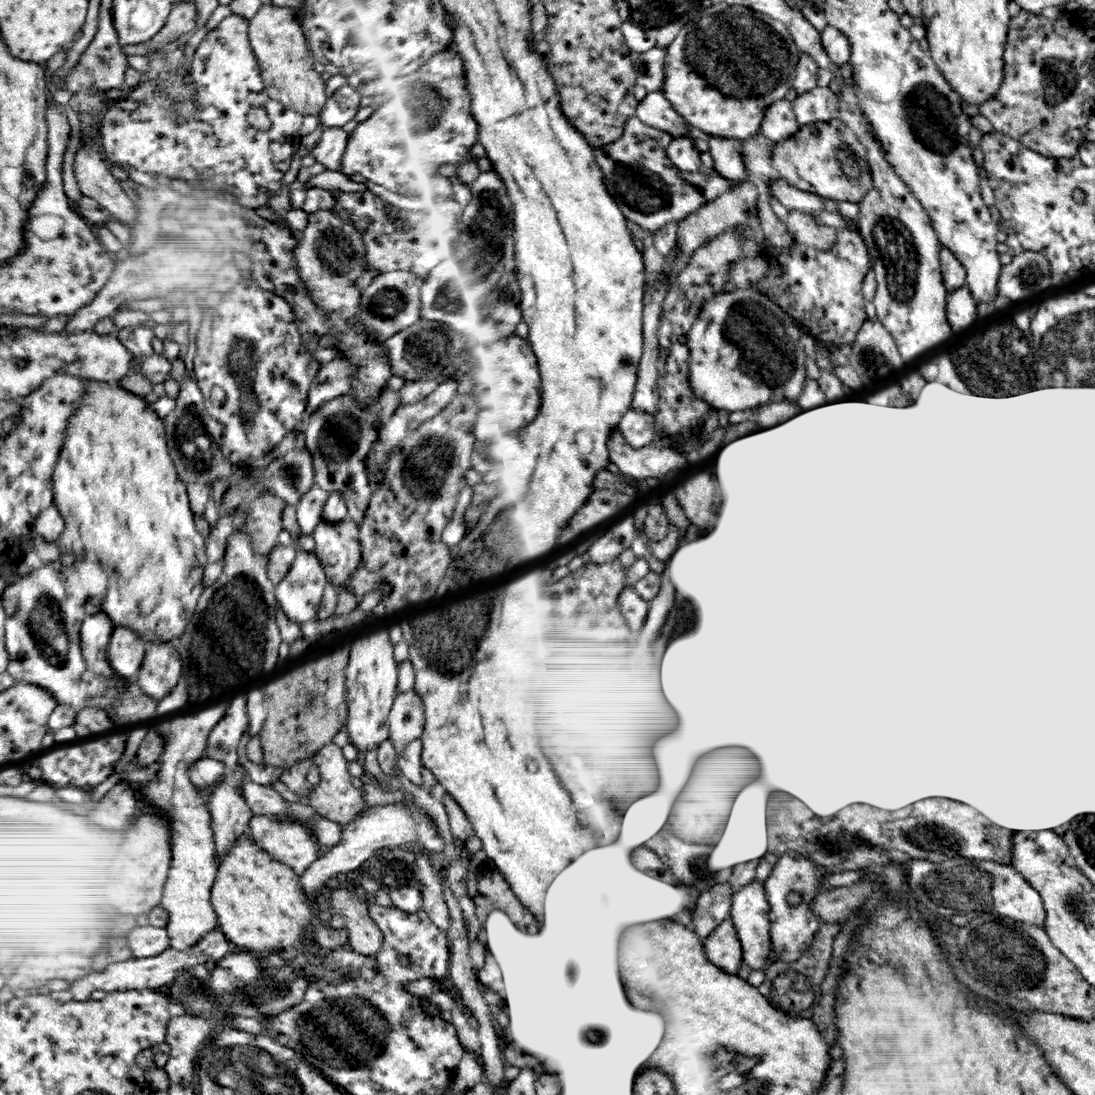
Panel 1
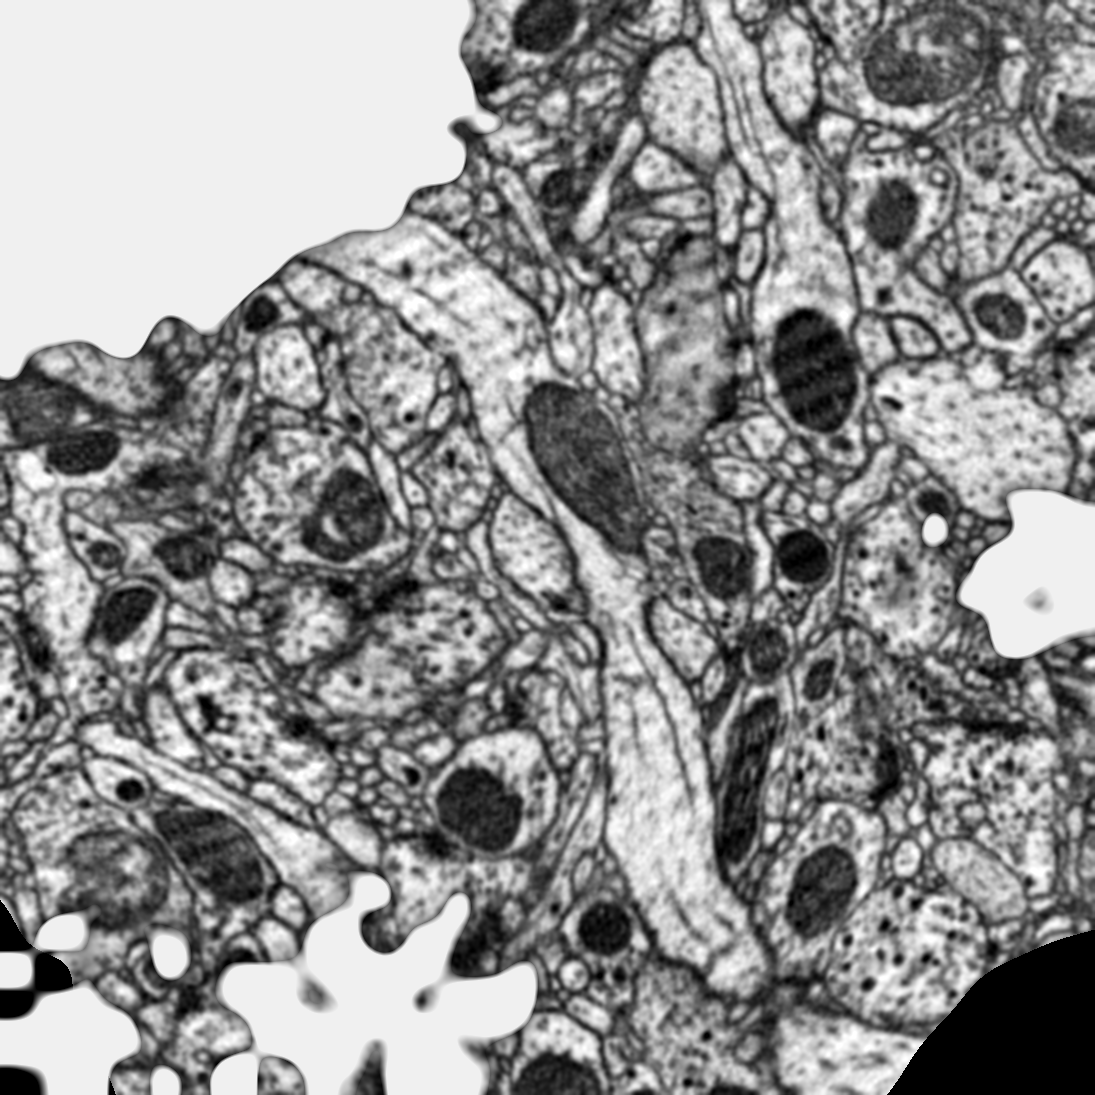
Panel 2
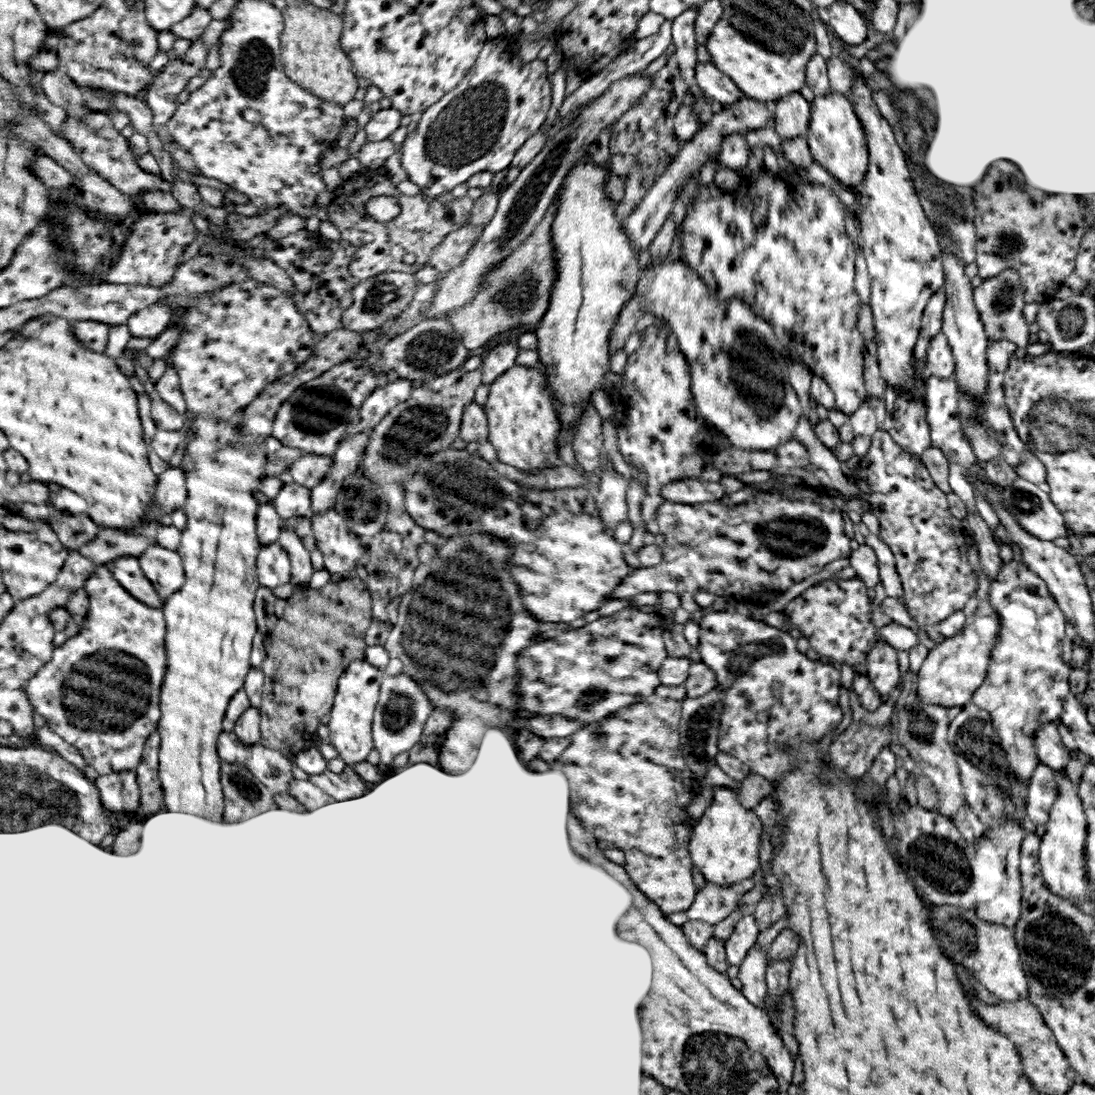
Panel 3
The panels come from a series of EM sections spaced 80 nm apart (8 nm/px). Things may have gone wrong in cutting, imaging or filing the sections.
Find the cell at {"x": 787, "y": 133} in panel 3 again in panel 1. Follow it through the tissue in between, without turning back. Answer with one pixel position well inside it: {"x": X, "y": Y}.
{"x": 780, "y": 120}

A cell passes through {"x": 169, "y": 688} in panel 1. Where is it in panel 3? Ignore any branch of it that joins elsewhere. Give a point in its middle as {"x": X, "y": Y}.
{"x": 165, "y": 569}

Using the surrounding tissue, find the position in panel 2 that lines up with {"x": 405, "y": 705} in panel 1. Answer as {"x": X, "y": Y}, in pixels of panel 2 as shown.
{"x": 578, "y": 349}

